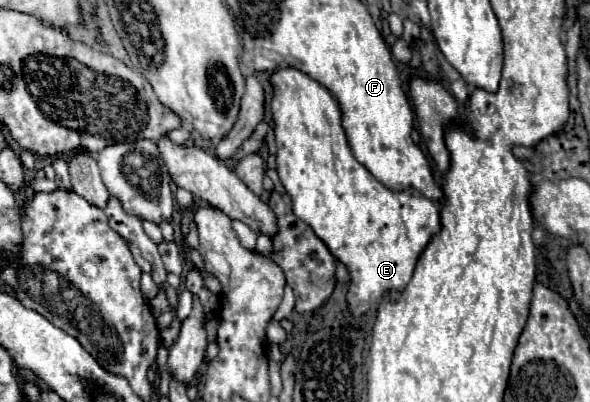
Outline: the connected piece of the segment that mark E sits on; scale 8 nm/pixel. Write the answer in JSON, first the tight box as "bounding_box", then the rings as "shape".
{"bounding_box":[270,68,440,316],"shape":[[[278,68],[270,76],[270,84],[270,112],[278,148],[278,176],[292,200],[294,214],[304,220],[314,230],[314,234],[330,248],[330,252],[350,270],[352,282],[348,288],[348,306],[356,316],[362,316],[376,302],[380,302],[386,292],[396,298],[412,278],[420,252],[428,244],[430,236],[440,230],[440,210],[414,188],[392,190],[384,186],[354,158],[346,140],[346,132],[342,128],[340,104],[326,86],[296,68]]]}

